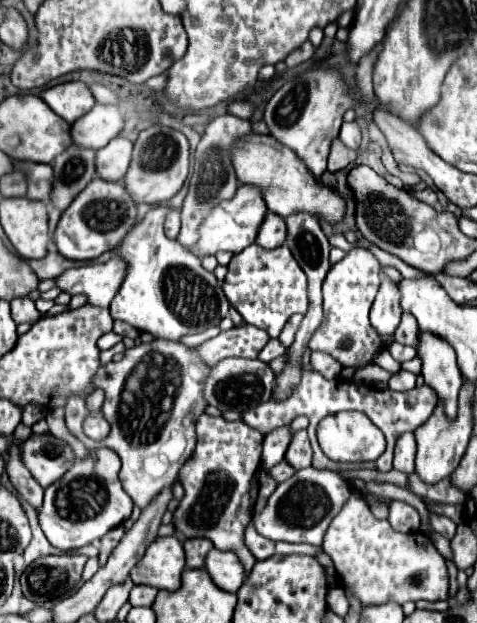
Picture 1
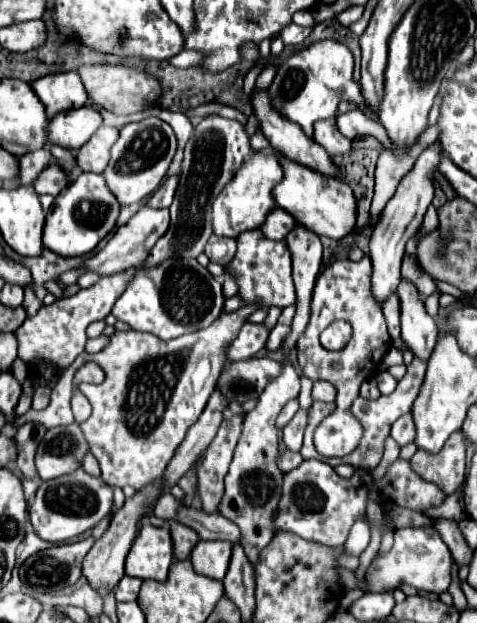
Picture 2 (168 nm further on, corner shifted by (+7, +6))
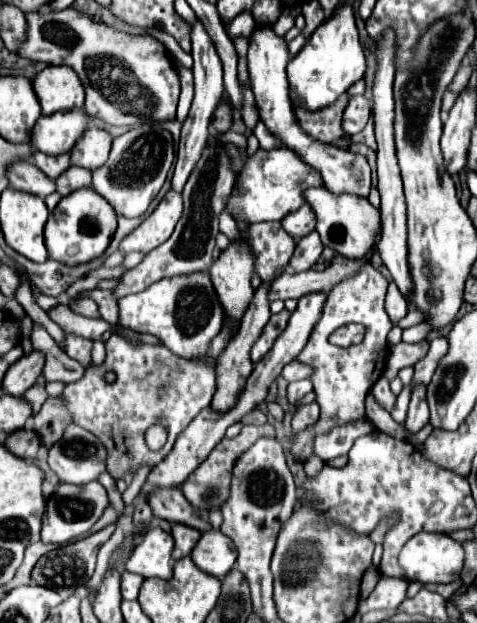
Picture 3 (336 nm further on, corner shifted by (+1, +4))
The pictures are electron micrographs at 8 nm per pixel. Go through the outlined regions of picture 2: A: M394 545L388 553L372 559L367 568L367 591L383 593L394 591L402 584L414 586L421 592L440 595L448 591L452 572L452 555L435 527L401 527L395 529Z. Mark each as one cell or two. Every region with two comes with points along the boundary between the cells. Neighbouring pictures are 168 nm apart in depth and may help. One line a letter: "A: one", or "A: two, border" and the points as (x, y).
A: one

